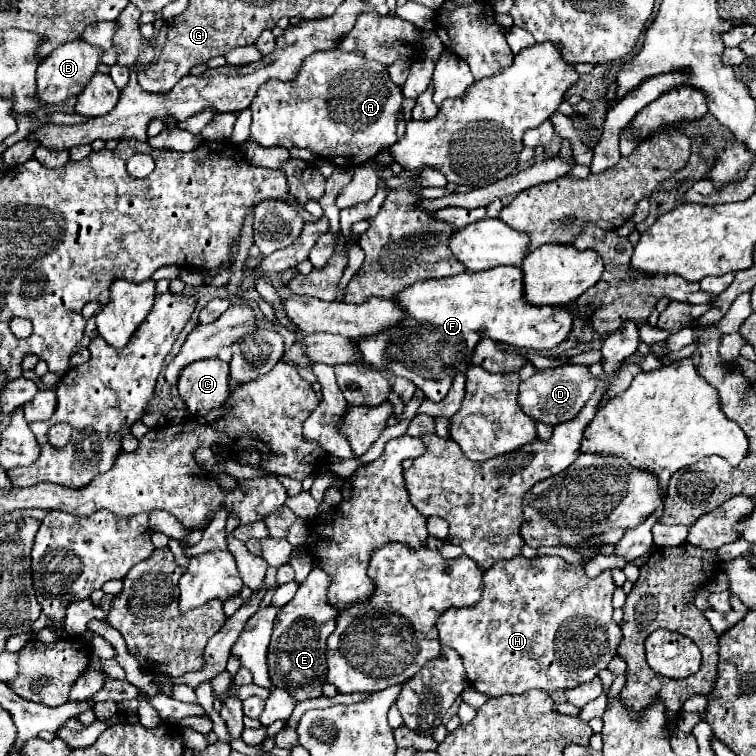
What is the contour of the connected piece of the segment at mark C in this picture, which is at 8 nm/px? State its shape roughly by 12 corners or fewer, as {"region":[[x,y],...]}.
{"region":[[228,363],[186,365],[178,391],[192,415],[228,399]]}

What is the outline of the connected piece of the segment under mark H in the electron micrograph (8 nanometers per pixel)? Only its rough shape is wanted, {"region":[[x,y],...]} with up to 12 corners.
{"region":[[484,571],[436,621],[488,695],[574,689],[622,639],[612,573]]}

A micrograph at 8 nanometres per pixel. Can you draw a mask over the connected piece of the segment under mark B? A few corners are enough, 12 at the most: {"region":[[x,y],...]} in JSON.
{"region":[[58,47],[36,71],[36,95],[56,105],[84,89],[100,49]]}

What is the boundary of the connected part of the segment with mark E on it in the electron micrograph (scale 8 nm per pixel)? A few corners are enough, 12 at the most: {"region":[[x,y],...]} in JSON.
{"region":[[312,569],[278,613],[272,687],[322,697],[336,625],[330,577]]}

